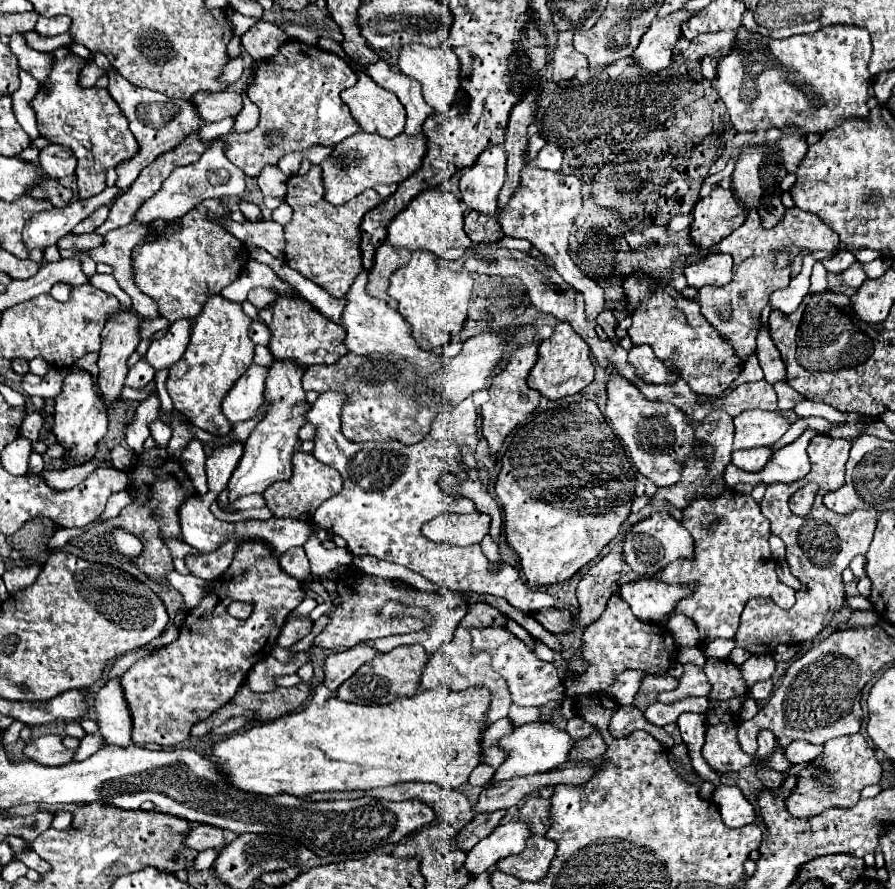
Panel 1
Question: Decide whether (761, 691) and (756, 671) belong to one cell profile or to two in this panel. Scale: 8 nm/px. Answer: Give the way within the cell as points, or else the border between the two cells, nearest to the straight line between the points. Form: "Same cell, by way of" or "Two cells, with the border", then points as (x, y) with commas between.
Two cells, with the border (750, 696), (750, 690), (753, 688), (753, 685), (755, 685), (755, 683), (758, 683), (759, 681), (768, 680), (771, 678)

